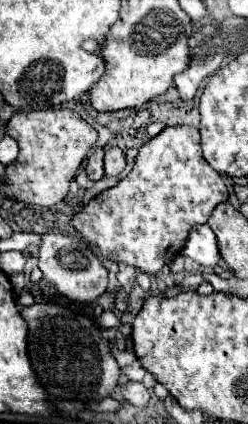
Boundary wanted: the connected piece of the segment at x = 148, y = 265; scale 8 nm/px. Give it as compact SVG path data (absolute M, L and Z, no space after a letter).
M187 125L165 127L157 137L141 145L135 165L127 177L123 177L115 187L101 191L87 205L73 209L71 225L99 249L103 259L131 265L147 275L157 275L165 265L169 265L183 249L187 235L193 227L207 223L211 211L227 201L227 187L221 175L207 163L201 151L199 129Z

